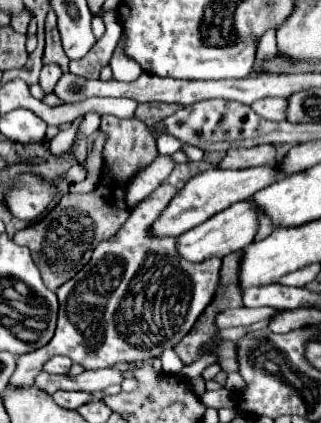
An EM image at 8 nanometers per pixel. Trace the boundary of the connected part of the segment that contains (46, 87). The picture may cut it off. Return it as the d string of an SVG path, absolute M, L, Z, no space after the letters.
M47 64L47 66L43 66L43 70L41 70L39 86L43 88L45 94L51 94L59 78L61 78L61 68L59 68L57 64Z

